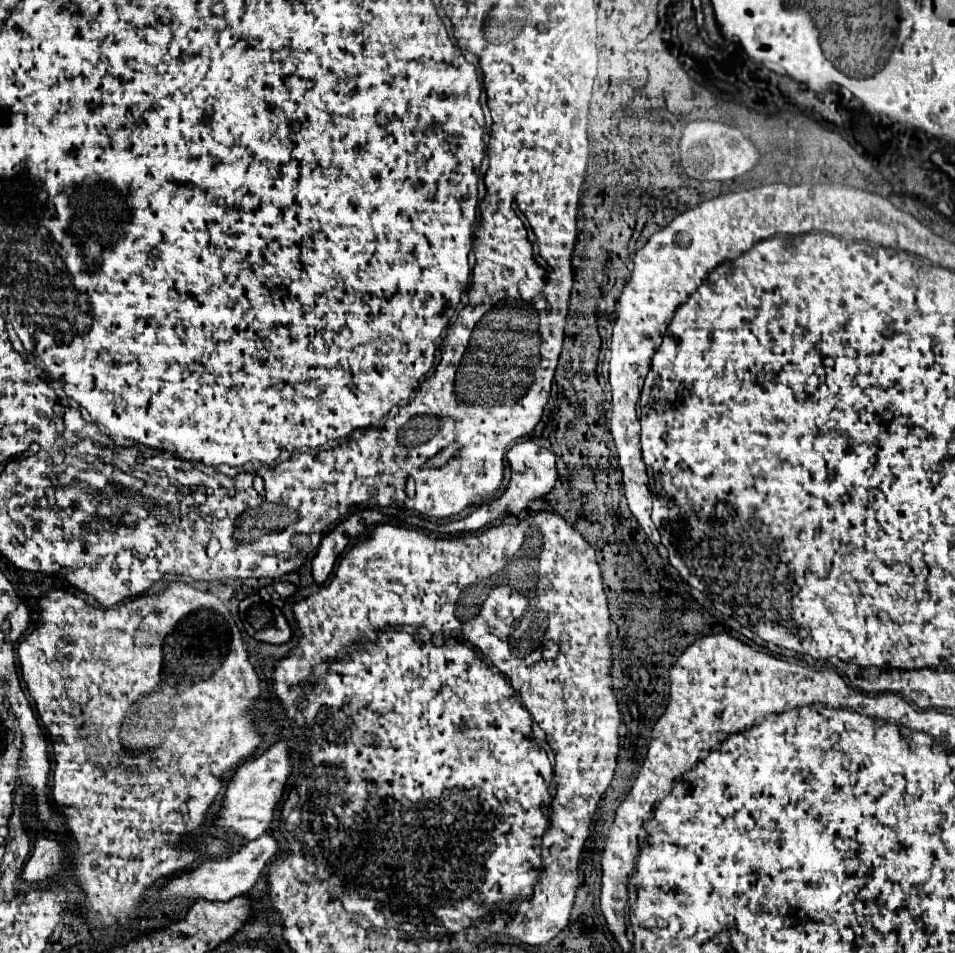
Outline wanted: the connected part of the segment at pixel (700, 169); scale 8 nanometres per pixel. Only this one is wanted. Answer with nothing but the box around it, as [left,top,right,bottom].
[680,121,760,181]

